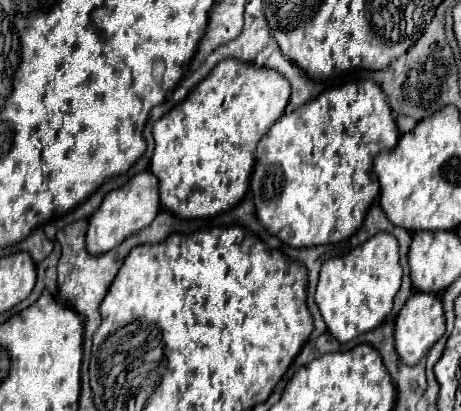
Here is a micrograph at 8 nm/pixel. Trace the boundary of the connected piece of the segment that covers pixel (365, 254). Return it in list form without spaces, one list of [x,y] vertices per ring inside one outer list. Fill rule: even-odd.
[[[376,233],[350,253],[328,259],[320,271],[316,305],[330,335],[340,343],[348,343],[378,327],[392,309],[392,299],[400,289],[400,277],[402,267],[398,263],[398,243],[390,233]]]

